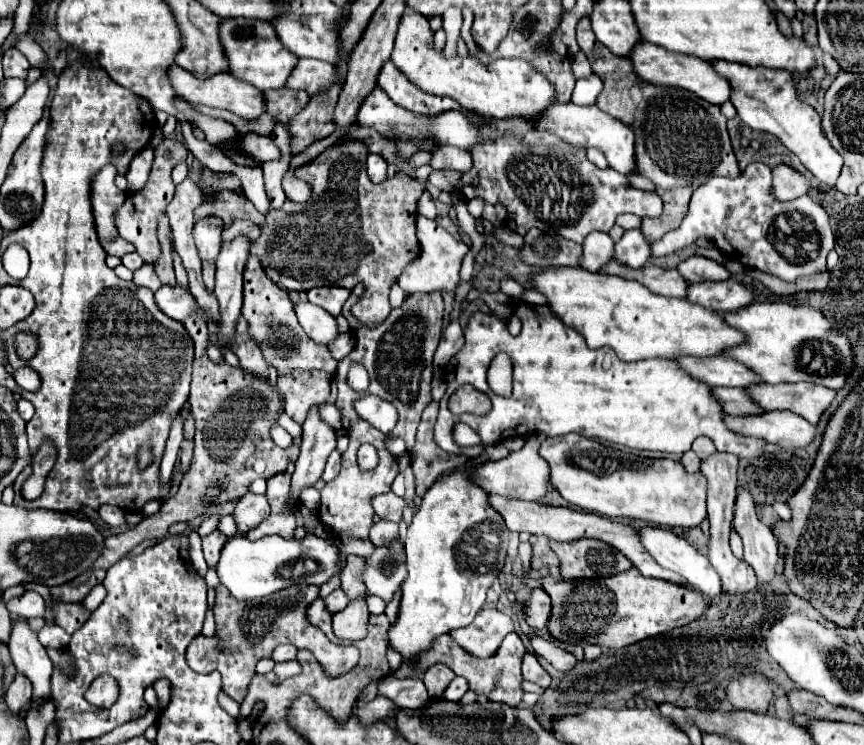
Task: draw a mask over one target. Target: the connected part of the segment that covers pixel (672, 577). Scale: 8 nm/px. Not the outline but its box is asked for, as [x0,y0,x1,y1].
[491,494,687,584]

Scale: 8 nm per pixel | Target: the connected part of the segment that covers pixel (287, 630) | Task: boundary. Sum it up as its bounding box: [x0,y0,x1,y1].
[187,584,359,702]

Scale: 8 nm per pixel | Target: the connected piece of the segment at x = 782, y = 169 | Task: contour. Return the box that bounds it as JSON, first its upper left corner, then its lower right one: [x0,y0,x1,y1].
[771,164,811,202]

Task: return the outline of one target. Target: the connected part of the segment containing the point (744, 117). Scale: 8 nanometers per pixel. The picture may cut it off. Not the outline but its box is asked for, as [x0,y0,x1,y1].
[711,60,843,186]

